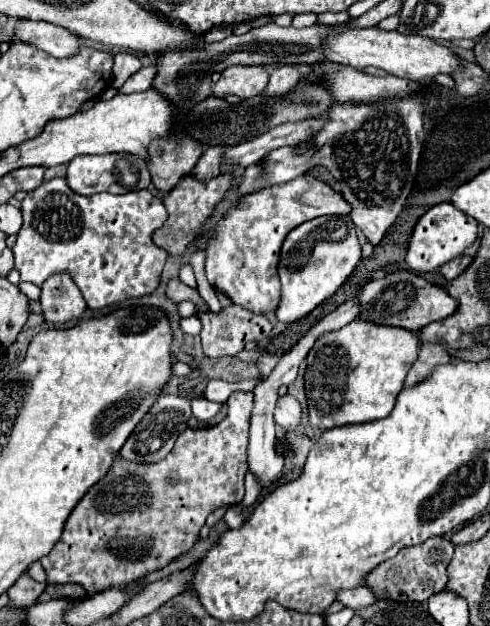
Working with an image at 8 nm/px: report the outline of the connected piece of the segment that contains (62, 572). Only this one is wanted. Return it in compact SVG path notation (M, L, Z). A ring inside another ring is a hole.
M232 392L230 398L228 398L228 416L216 424L216 426L206 426L206 428L186 428L178 440L176 440L176 446L174 450L170 452L168 458L164 458L162 462L158 464L134 464L134 462L128 462L124 458L116 458L114 464L110 466L108 474L96 484L92 486L86 496L76 504L76 508L72 510L66 526L64 526L64 532L62 532L62 538L54 544L54 548L50 550L50 554L46 554L40 562L46 570L46 582L48 584L66 584L66 582L76 582L80 584L84 590L86 590L86 596L92 596L96 592L104 592L108 588L118 588L118 586L124 586L124 584L130 584L134 582L136 578L142 578L144 574L148 572L154 572L166 564L170 564L176 556L188 552L194 542L198 540L198 534L200 534L200 528L204 526L206 522L206 516L210 512L214 512L216 508L220 506L226 506L226 504L236 504L236 502L242 502L244 498L244 476L248 472L248 456L246 456L246 448L248 448L248 428L250 428L250 414L252 414L252 402L254 402L254 394L252 392Z

